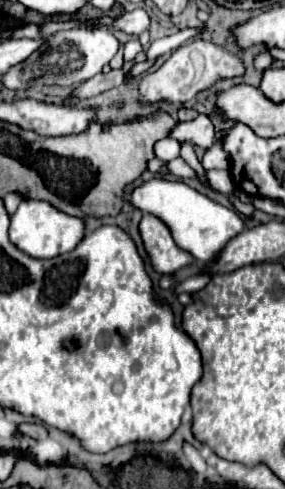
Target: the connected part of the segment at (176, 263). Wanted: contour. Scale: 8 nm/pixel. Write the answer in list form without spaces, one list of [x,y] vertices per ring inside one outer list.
[[[143,214],[139,230],[145,242],[145,250],[157,272],[161,274],[177,272],[193,262],[193,256],[175,244],[171,230],[157,216]]]

